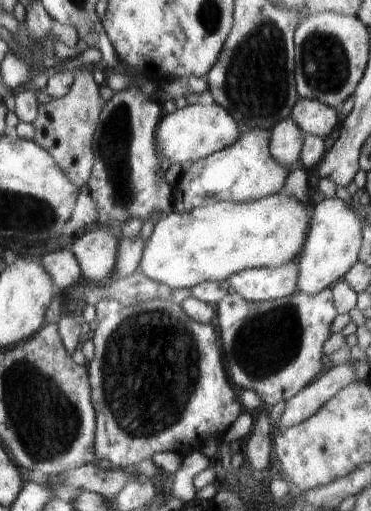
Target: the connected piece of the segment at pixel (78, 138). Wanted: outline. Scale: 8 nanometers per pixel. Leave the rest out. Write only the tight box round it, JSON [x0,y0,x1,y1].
[33,66,105,188]

